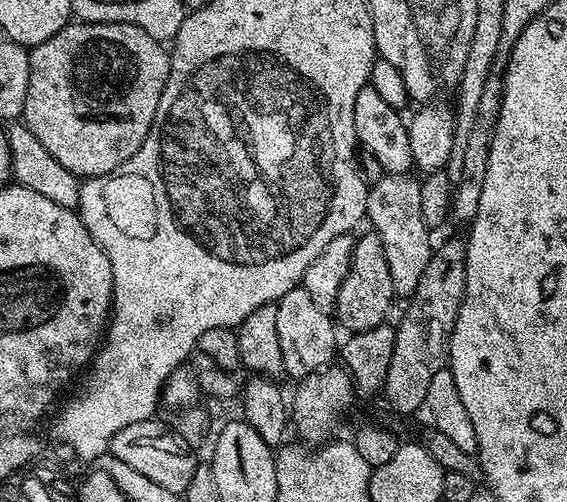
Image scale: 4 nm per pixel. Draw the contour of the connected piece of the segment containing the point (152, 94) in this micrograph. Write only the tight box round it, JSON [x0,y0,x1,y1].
[22,21,172,180]

